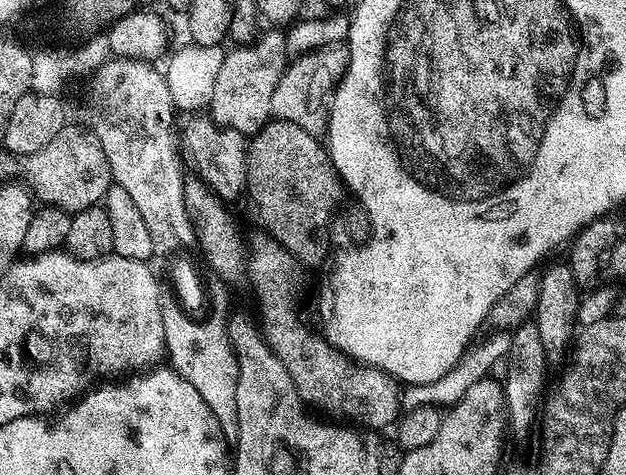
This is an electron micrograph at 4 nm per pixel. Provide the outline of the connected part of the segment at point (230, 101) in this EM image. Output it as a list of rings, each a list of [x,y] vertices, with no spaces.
[[[277,28],[267,30],[253,42],[238,45],[233,51],[230,49],[219,67],[207,110],[213,121],[226,130],[252,136],[264,128],[271,118],[271,96],[291,56],[287,52],[284,33]]]

